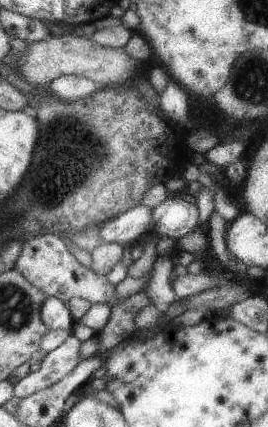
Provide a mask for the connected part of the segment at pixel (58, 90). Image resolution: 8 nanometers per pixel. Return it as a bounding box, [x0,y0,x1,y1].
[49,75,100,102]

